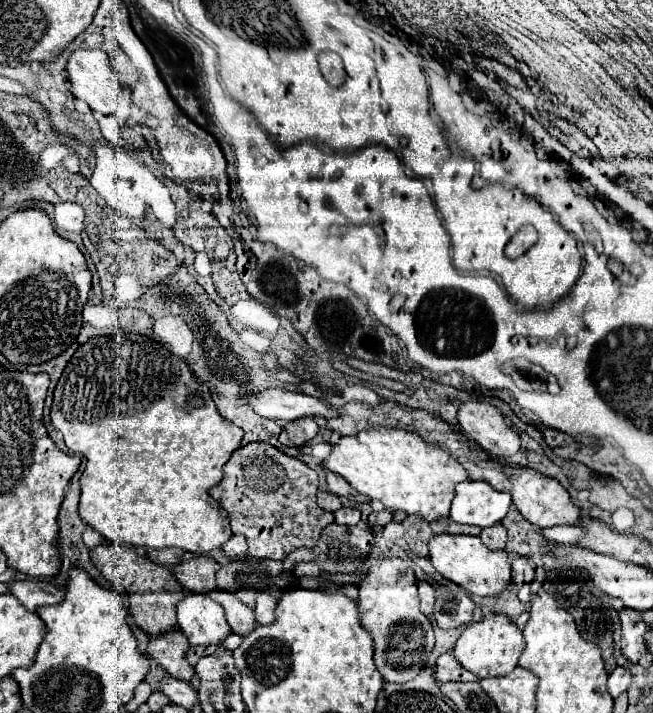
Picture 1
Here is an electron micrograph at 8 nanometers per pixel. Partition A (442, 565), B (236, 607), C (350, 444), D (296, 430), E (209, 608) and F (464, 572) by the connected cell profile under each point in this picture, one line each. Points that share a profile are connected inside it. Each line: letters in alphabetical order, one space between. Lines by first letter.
A F
B
C
D
E

